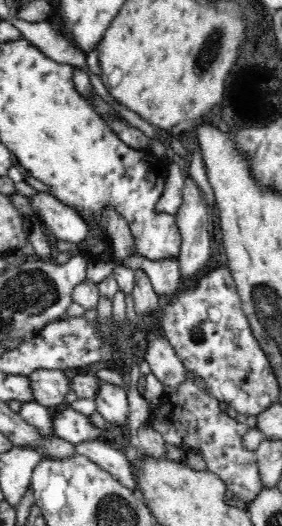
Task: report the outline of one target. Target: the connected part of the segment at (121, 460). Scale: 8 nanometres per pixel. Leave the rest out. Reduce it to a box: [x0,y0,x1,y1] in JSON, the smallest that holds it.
[75,439,138,495]

